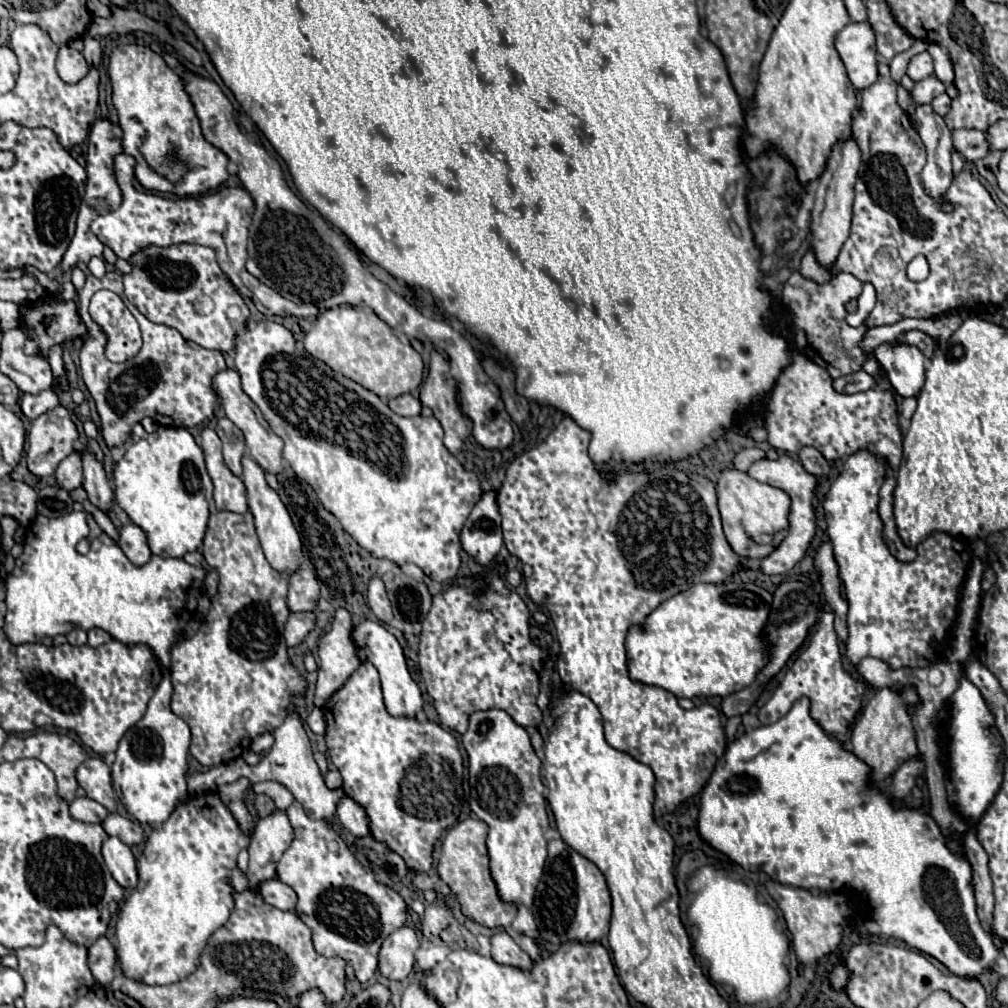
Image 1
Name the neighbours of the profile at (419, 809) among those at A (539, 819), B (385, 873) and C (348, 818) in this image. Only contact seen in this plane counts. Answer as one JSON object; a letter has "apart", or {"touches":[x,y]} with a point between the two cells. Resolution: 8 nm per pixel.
{"A":{"touches":[465,765]},"B":{"touches":[391,849]},"C":{"touches":[363,809]}}

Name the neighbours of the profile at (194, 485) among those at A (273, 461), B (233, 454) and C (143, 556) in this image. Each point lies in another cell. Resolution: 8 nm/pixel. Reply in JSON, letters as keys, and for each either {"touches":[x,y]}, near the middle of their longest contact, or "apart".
{"A":"apart","B":"apart","C":{"touches":[145,536]}}

